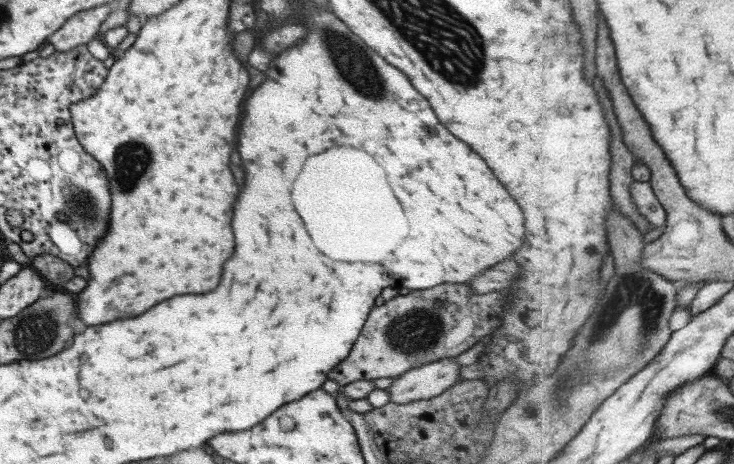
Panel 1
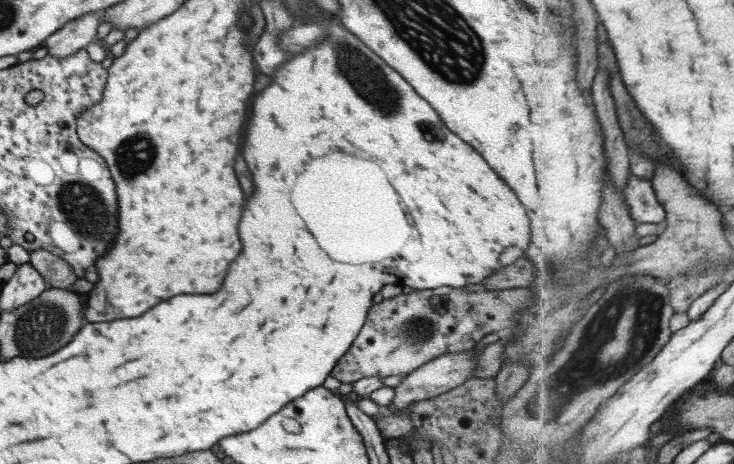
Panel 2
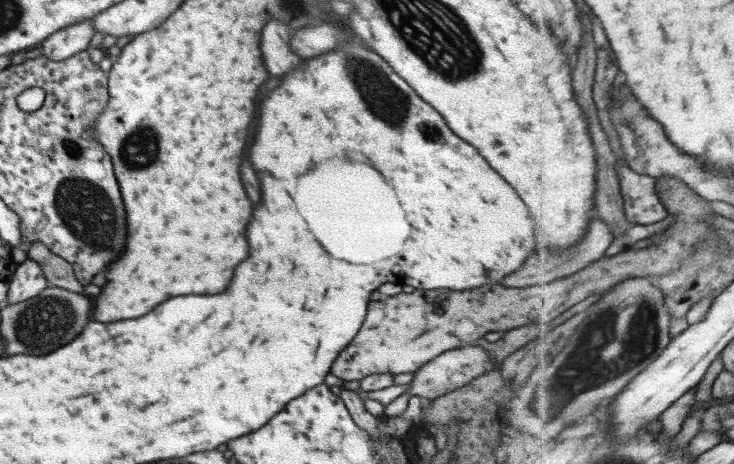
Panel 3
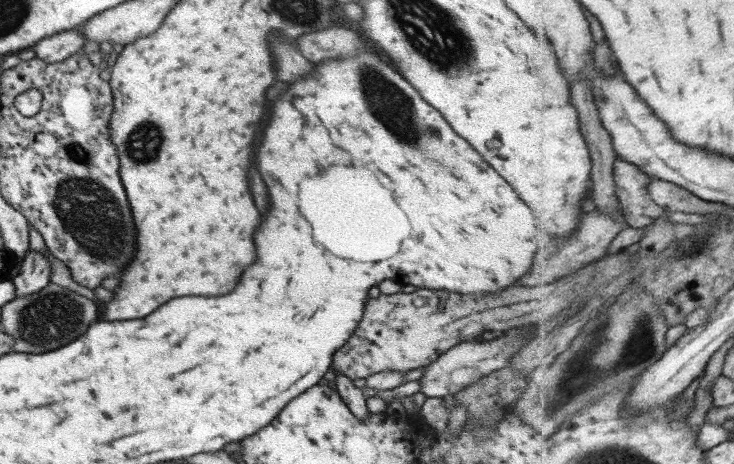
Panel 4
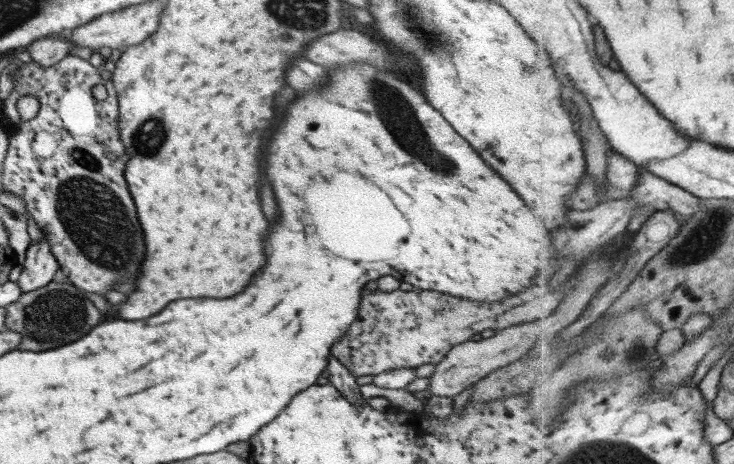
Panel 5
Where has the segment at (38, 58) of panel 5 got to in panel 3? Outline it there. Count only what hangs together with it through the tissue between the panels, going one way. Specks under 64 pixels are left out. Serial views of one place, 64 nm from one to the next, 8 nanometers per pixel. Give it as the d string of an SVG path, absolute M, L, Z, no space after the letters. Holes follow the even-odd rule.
M91 19L71 24L46 36L38 45L40 54L53 61L65 60L77 52L86 50L93 34L95 31Z

